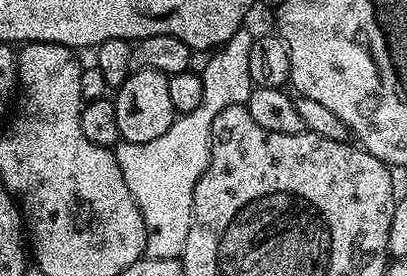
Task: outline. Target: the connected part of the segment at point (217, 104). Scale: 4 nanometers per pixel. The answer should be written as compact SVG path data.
M241 28L236 35L225 42L211 55L212 59L202 69L204 79L204 105L194 108L194 112L182 114L175 122L162 132L162 136L154 136L149 142L125 142L116 143L114 153L118 160L118 168L122 168L122 176L126 180L126 188L130 188L130 196L140 209L140 215L146 228L145 255L149 258L180 258L186 248L186 236L192 227L192 201L194 200L194 188L196 181L202 176L202 172L208 167L208 145L212 139L212 121L222 108L227 106L239 106L247 103L254 89L250 76L250 48L253 35L247 34L247 29Z

